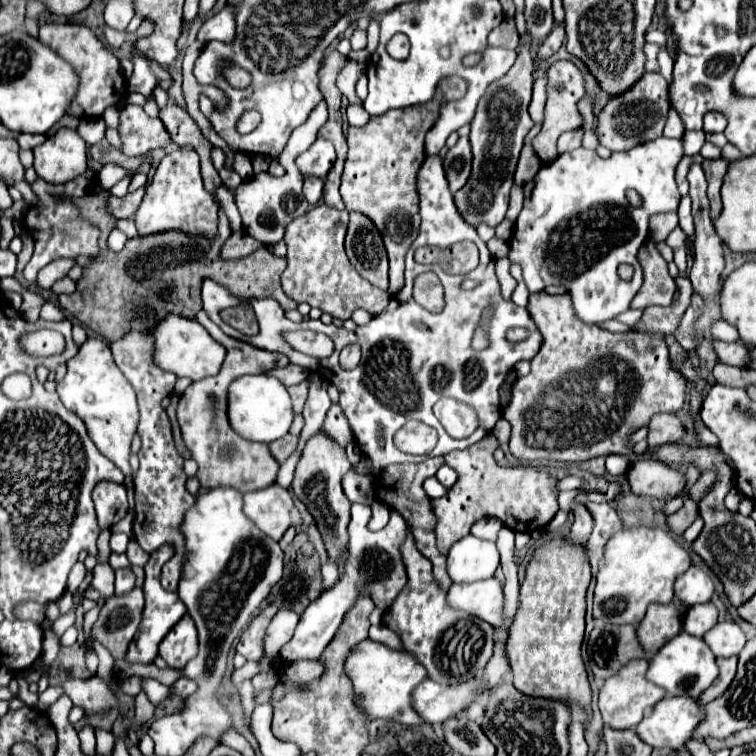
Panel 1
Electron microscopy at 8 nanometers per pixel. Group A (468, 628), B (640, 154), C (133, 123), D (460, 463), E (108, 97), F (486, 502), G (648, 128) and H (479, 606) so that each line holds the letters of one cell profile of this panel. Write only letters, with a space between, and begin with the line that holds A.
A
B
C
D F
E
G
H

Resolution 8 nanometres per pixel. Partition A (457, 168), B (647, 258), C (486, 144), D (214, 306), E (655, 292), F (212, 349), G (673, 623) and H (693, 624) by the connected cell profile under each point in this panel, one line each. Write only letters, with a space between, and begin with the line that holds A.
A
B E
C
D
F
G
H

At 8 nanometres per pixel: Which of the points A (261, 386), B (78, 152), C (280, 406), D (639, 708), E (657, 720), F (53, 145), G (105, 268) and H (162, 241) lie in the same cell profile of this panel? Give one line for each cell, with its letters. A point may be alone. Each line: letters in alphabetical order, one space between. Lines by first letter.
A C
B F
D
E
G H

